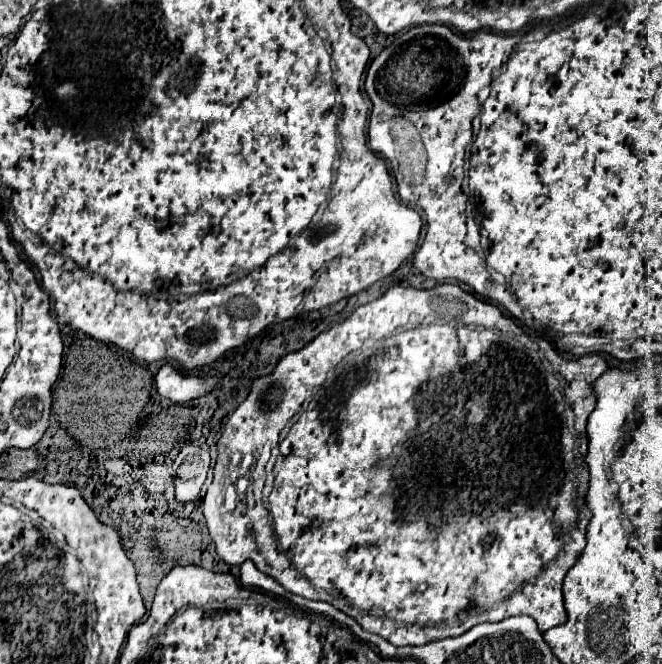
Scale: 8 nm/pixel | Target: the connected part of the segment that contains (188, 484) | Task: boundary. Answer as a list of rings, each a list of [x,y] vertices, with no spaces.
[[[187,444],[179,450],[179,454],[173,462],[173,470],[177,472],[177,476],[175,476],[175,496],[177,496],[177,500],[179,502],[193,502],[199,496],[199,490],[201,490],[205,478],[207,478],[207,472],[209,472],[209,452],[205,452],[199,446]]]

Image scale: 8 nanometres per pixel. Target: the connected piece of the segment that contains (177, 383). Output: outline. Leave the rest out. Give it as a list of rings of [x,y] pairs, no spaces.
[[[165,364],[155,376],[157,392],[175,404],[185,404],[213,392],[217,382],[217,376],[183,376],[171,364]]]

